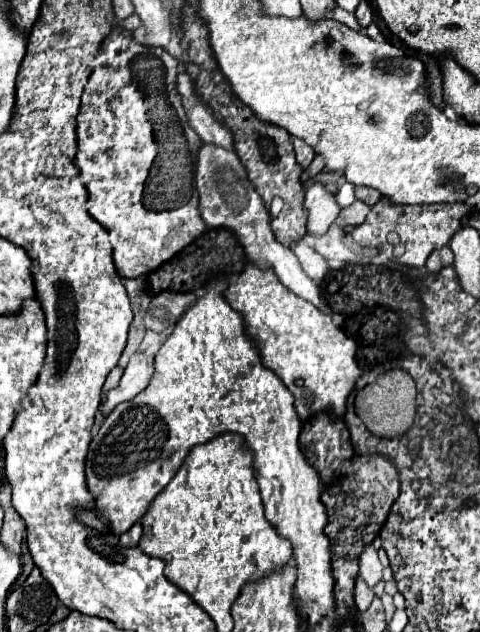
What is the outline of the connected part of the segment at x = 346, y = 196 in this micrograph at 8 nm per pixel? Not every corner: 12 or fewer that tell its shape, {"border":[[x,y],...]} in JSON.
{"border":[[349,182],[337,192],[337,204],[341,208],[355,202],[355,192]]}

